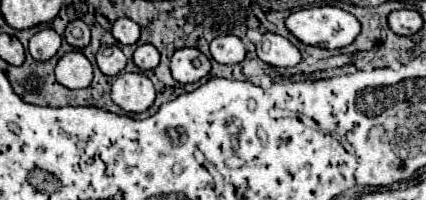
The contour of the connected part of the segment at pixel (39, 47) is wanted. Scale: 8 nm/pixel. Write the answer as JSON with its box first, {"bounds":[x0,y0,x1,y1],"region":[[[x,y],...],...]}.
{"bounds":[28,28,62,62],"region":[[[44,28],[30,38],[30,48],[28,50],[30,50],[34,60],[46,62],[60,50],[60,42],[62,42],[62,38],[52,28]]]}

